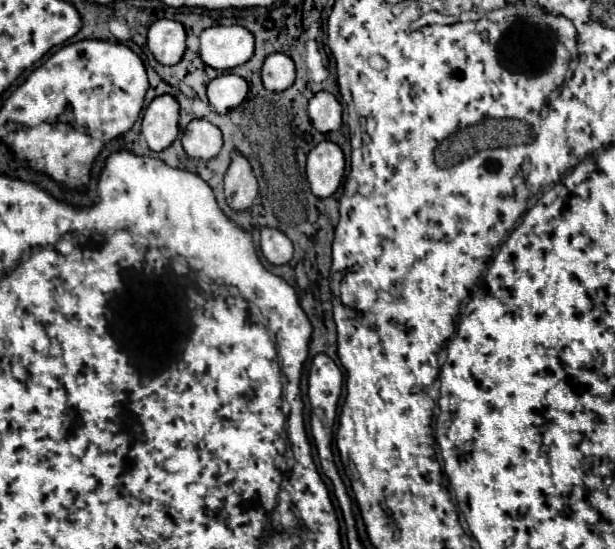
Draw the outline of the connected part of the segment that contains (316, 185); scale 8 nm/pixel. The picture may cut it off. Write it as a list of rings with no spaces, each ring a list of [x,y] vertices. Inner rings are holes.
[[[330,140],[320,142],[308,154],[308,164],[306,164],[306,176],[312,192],[318,198],[332,196],[342,182],[344,168],[346,162],[344,162],[342,148]]]

